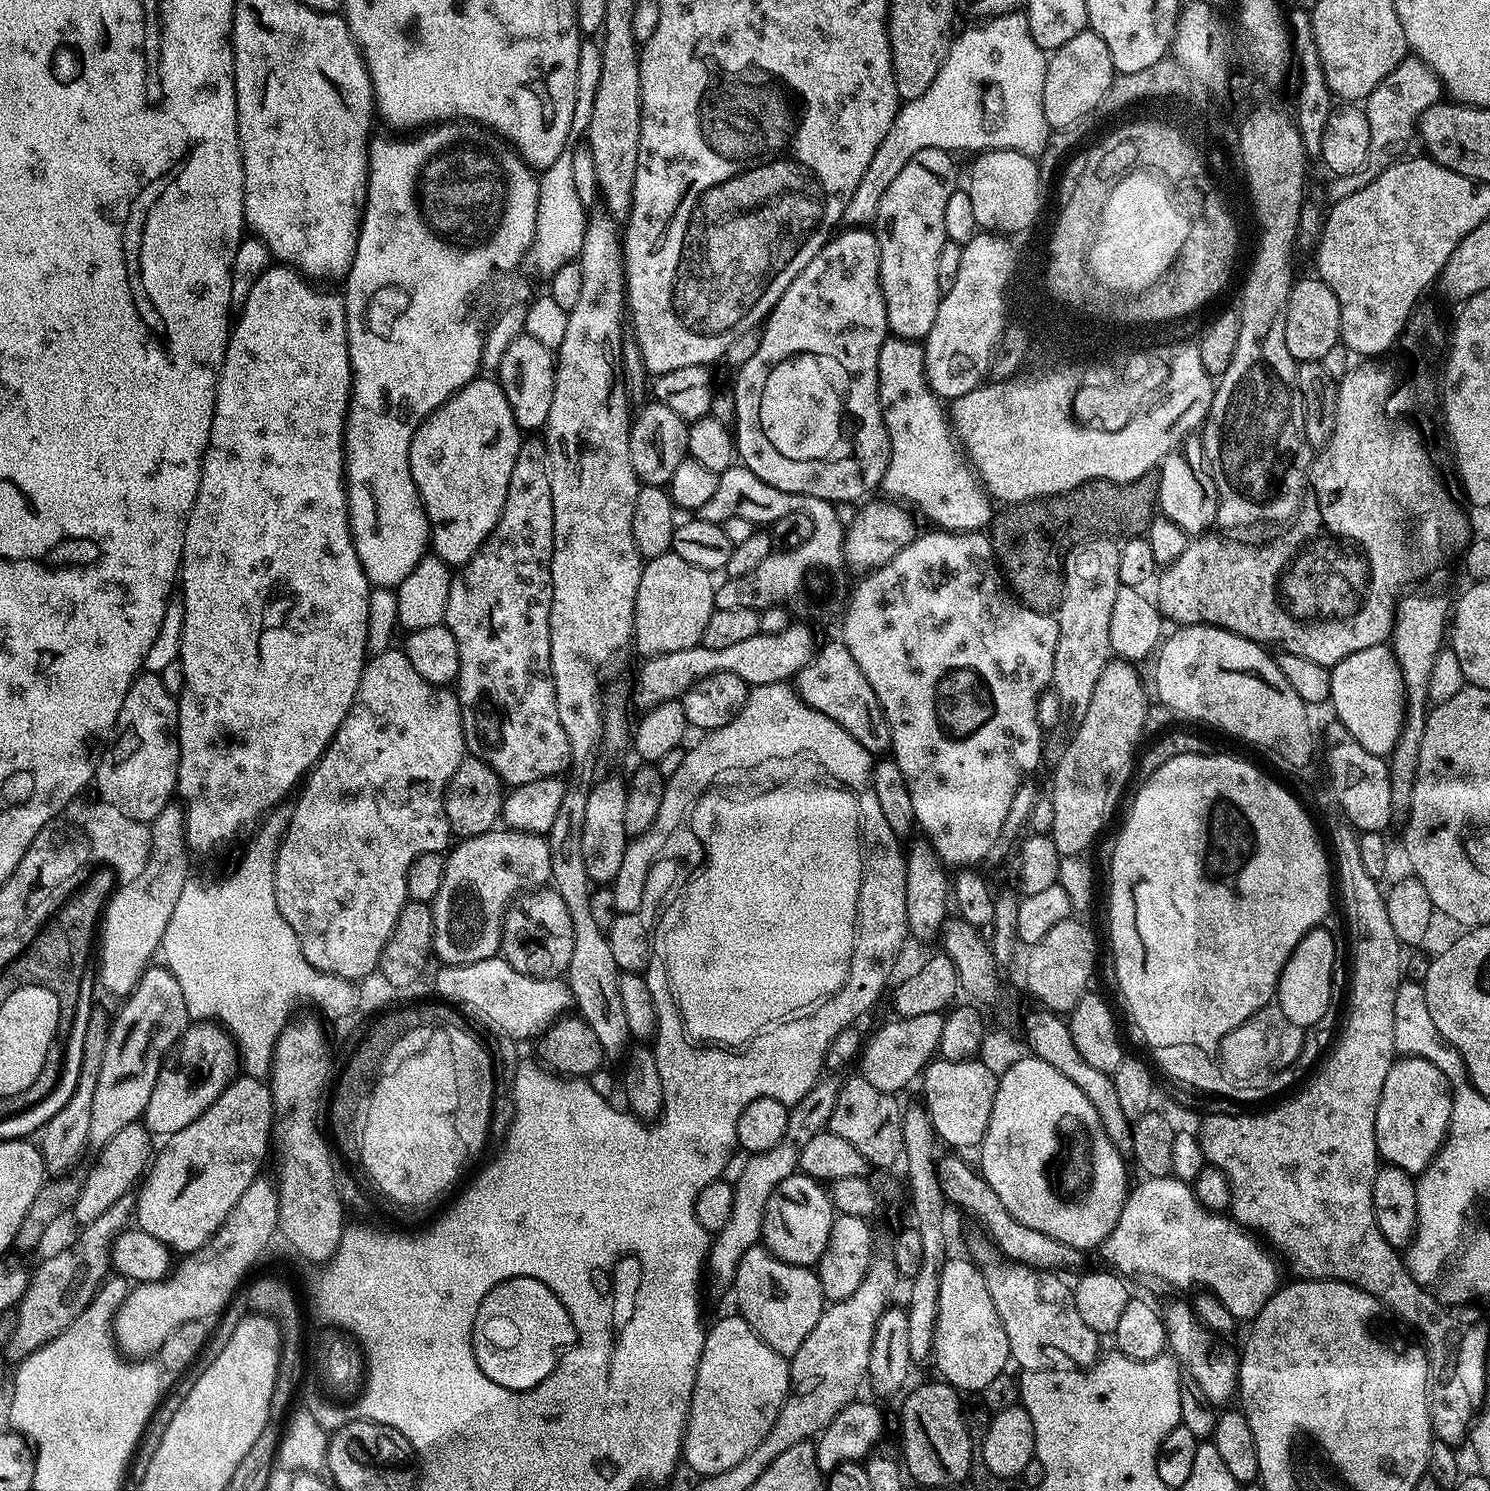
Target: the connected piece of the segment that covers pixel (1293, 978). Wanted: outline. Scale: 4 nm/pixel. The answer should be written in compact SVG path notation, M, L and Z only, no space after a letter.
M1327 927L1312 928L1298 942L1279 976L1276 1001L1290 1022L1303 1029L1318 1023L1328 1012L1332 996L1332 974L1336 960L1336 942Z

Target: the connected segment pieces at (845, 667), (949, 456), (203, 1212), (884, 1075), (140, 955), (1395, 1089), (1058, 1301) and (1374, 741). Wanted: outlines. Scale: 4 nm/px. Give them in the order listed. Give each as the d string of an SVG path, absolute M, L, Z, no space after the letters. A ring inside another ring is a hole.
M836 638L813 651L812 661L794 677L794 689L801 702L838 722L838 726L868 752L884 754L891 749L890 726L878 702L878 694L874 694L870 682L866 682L866 674L862 674L858 662L854 662L854 654L850 654L843 639Z
M889 335L878 354L878 390L890 442L882 492L917 508L932 523L929 525L937 529L946 532L987 529L994 516L993 501L961 441L954 438L941 397L928 384L923 343Z
M247 1074L237 1075L196 1121L163 1141L164 1149L155 1153L135 1193L135 1223L146 1234L150 1234L150 1238L158 1238L158 1242L162 1242L173 1253L198 1251L222 1226L226 1214L234 1210L238 1198L246 1194L246 1186L250 1186L250 1182L261 1175L263 1168L260 1167L268 1156L272 1120L274 1105L271 1087L263 1079Z
M941 1013L918 1014L918 1018L892 1018L872 1037L867 1037L858 1057L858 1072L877 1090L900 1094L900 1091L923 1073L937 1055L942 1038L944 1016ZM916 1076L916 1077L915 1077Z
M169 802L162 814L150 821L152 850L142 874L132 884L121 883L108 903L104 905L102 919L98 924L100 944L99 987L112 996L126 998L136 989L136 983L153 963L160 952L160 943L166 934L166 925L174 906L182 894L182 886L190 878L188 872L188 843L184 838L184 811L176 802Z
M1405 1056L1397 1059L1392 1065L1392 1069L1386 1074L1386 1082L1382 1086L1382 1098L1378 1102L1376 1107L1376 1150L1379 1159L1383 1161L1385 1165L1393 1168L1400 1168L1404 1172L1410 1172L1413 1174L1419 1174L1425 1172L1436 1159L1436 1154L1439 1152L1440 1147L1444 1145L1444 1138L1448 1134L1448 1124L1452 1121L1452 1087L1448 1085L1448 1079L1446 1074L1442 1070L1438 1070L1438 1066L1434 1066L1428 1060L1424 1060L1421 1056Z
M1015 1264L1013 1266L1004 1266L1008 1268L992 1268L987 1269L986 1279L988 1282L988 1289L990 1290L990 1298L994 1298L994 1310L998 1310L998 1318L1002 1318L1002 1330L1006 1330L1006 1342L1010 1342L1010 1360L1013 1365L1017 1364L1017 1369L1020 1370L1036 1370L1041 1367L1040 1364L1040 1344L1045 1344L1048 1348L1053 1348L1056 1352L1061 1352L1066 1359L1069 1360L1069 1365L1075 1366L1080 1370L1088 1370L1095 1365L1096 1361L1102 1355L1100 1349L1101 1337L1094 1331L1090 1330L1090 1326L1086 1326L1086 1322L1078 1315L1078 1306L1072 1297L1072 1288L1064 1280L1059 1280L1057 1273L1052 1270L1041 1270L1039 1268L1028 1268L1025 1264Z
M1387 643L1358 650L1350 658L1333 664L1332 699L1330 708L1336 711L1335 719L1346 726L1348 733L1370 754L1387 757L1398 742L1398 734L1404 721L1404 683L1402 670L1396 661L1391 647Z

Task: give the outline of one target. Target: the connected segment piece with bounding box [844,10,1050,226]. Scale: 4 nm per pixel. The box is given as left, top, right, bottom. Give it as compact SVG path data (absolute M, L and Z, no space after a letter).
M1023 11L1007 12L1005 16L993 16L980 23L984 24L976 24L953 39L938 70L938 78L934 78L930 90L926 90L926 94L918 98L901 103L890 130L886 130L886 138L882 138L882 146L874 150L874 158L870 158L866 174L862 174L862 182L858 182L858 190L854 190L846 206L845 221L856 226L871 225L878 214L878 202L882 202L882 194L886 194L890 182L898 178L902 166L906 166L906 162L914 158L918 150L940 148L953 154L979 154L1001 148L1021 152L1023 156L1033 158L1040 157L1045 150L1050 135L1046 114L1042 110L1042 86L1046 82L1048 65L1045 49L1040 48L1038 42L1034 42L1027 15Z

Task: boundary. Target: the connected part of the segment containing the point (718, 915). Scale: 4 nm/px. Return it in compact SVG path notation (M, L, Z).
M812 751L760 760L758 765L753 765L752 771L745 771L743 765L729 766L714 777L714 782L706 794L702 794L690 817L692 832L704 847L704 869L684 889L679 889L680 897L676 896L661 911L659 920L650 932L651 955L664 970L668 1004L672 1004L672 1012L676 1012L677 1016L676 1024L680 1024L680 1044L688 1044L692 1052L716 1052L716 1056L736 1056L736 1060L744 1060L760 1036L772 1036L772 1032L780 1032L780 1028L798 1024L800 1020L812 1020L812 1016L820 1016L824 1004L832 1003L846 988L856 988L852 965L855 963L856 948L859 948L860 932L863 932L861 900L864 872L868 872L868 844L864 844L861 795L861 791L829 771L828 765Z

